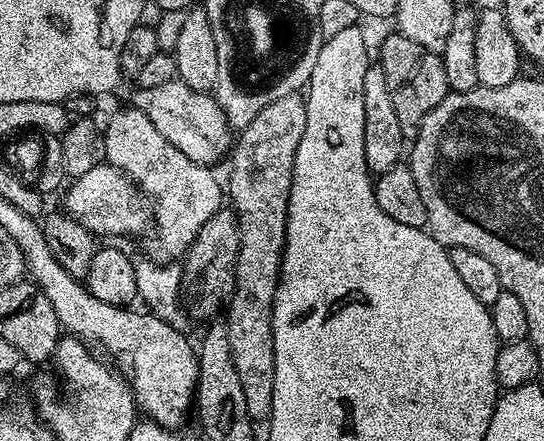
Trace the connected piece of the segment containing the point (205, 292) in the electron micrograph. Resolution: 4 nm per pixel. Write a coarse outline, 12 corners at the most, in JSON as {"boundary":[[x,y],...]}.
{"boundary":[[223,206],[200,226],[184,288],[209,321],[234,292],[238,215]]}

